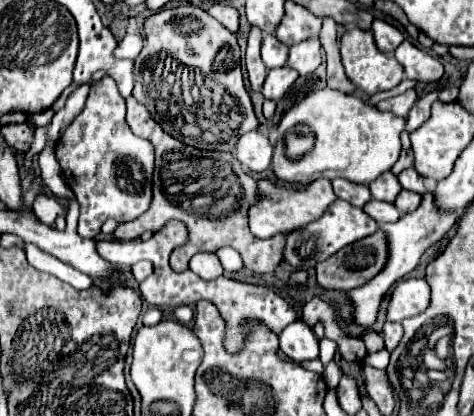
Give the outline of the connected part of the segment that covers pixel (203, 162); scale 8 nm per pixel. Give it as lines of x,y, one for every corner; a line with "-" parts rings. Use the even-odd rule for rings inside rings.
132,96
126,100
126,106
126,122
130,124
132,132
150,140
156,150
156,164
152,176
154,198
150,208
142,216
132,222
118,224
118,228
114,230
114,238
120,242
138,238
138,232
144,232
144,218
180,218
190,230
190,240
186,246
172,252
172,270
188,270
188,262
196,252
216,252
224,246
230,246
240,252
248,270
256,274
274,272
284,258
284,238
260,240
252,236
248,228
248,208
256,204
260,192
256,180
240,168
240,162
230,152
198,150
172,138

